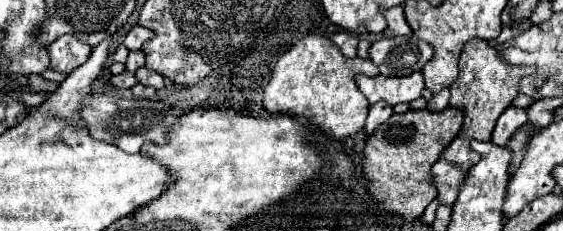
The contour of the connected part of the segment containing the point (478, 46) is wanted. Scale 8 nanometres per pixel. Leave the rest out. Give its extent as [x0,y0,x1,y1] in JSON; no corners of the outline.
[441,39,531,169]

